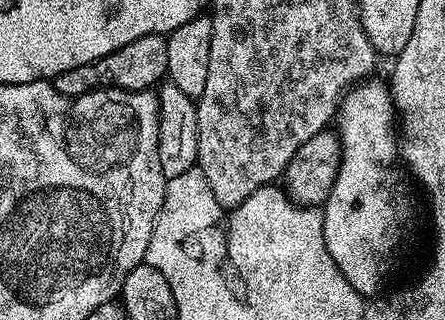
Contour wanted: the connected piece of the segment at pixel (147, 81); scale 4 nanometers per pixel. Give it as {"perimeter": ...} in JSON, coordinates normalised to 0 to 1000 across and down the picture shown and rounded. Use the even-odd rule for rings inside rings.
{"perimeter":[[[324,106],[324,119],[306,119],[306,131],[288,131],[288,144],[270,144],[270,156],[234,181],[216,181],[216,194],[198,206],[169,206],[162,219],[144,219],[144,231],[124,238],[117,259],[135,294],[160,306],[209,288],[213,275],[276,275],[290,288],[324,288],[362,266],[375,247],[375,219],[373,113]]]}

